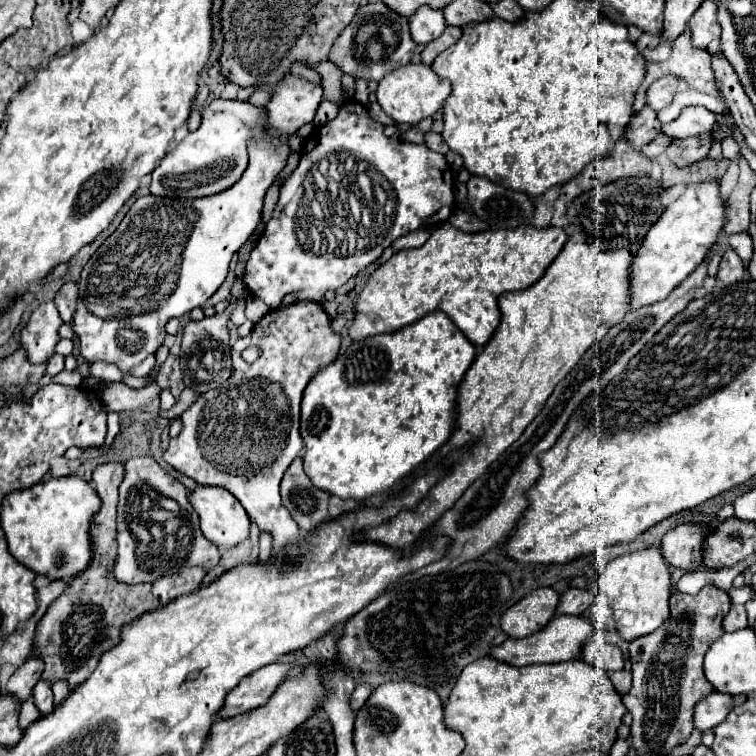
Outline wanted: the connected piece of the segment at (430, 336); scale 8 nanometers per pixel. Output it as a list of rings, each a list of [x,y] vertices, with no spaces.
[[[434,311],[400,331],[354,341],[334,363],[318,369],[304,389],[300,409],[300,435],[306,449],[304,473],[312,485],[340,499],[364,501],[372,495],[386,495],[450,439],[458,385],[474,357],[476,347],[454,321],[446,313]]]

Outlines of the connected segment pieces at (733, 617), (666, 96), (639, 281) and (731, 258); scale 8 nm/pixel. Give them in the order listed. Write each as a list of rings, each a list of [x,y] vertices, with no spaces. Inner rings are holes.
[[[732,605],[730,611],[722,619],[724,631],[738,631],[738,629],[744,629],[746,625],[748,625],[748,619],[746,619],[744,605]]]
[[[672,75],[654,81],[650,85],[650,89],[646,91],[646,105],[652,107],[654,111],[660,111],[660,109],[668,107],[672,103],[672,99],[674,99],[678,83],[680,83],[680,79],[672,77]]]
[[[716,181],[686,187],[678,201],[674,201],[648,229],[630,265],[630,311],[666,299],[670,291],[704,261],[726,225],[726,209],[728,205],[722,203],[720,185]]]
[[[726,249],[726,253],[722,255],[722,261],[720,261],[720,269],[718,269],[718,279],[724,283],[724,285],[732,285],[732,283],[738,283],[744,279],[744,273],[746,273],[746,267],[742,263],[742,259],[734,253],[734,249]]]

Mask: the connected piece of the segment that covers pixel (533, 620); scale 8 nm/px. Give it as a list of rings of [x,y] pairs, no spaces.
[[[540,587],[532,591],[502,615],[502,631],[516,639],[536,633],[554,617],[558,597],[560,595],[552,587]]]

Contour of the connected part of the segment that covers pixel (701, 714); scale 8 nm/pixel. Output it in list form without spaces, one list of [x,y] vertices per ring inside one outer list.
[[[710,693],[694,705],[694,727],[700,731],[720,725],[732,709],[732,697],[726,693]]]

